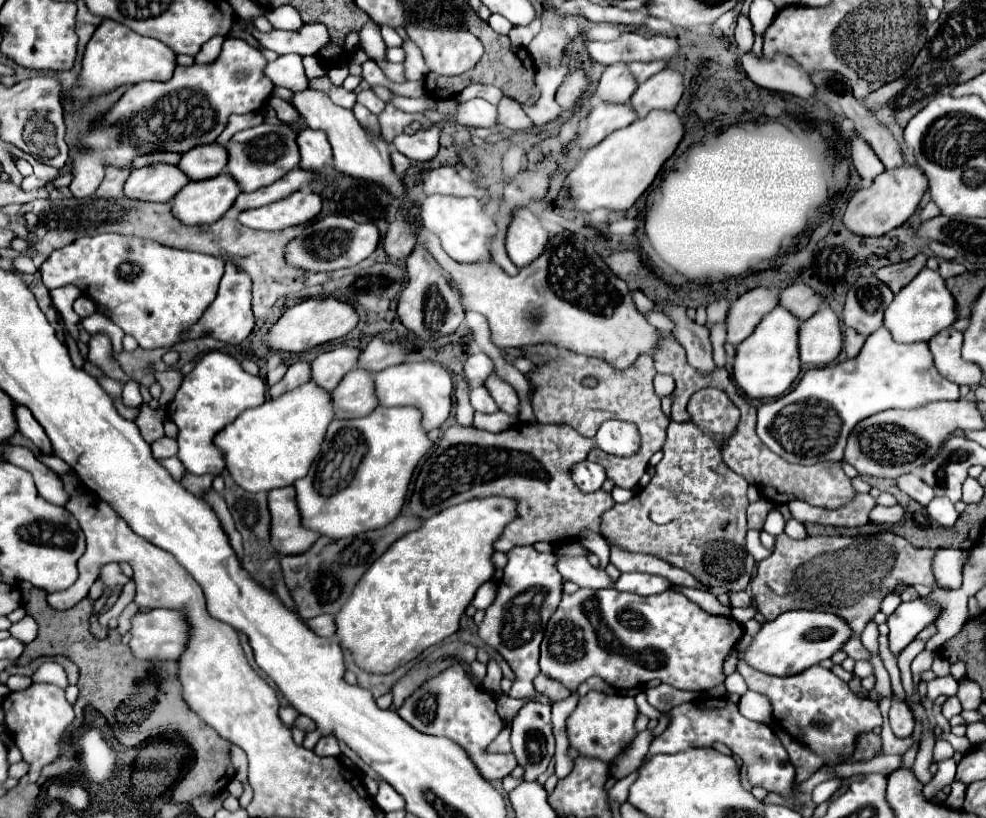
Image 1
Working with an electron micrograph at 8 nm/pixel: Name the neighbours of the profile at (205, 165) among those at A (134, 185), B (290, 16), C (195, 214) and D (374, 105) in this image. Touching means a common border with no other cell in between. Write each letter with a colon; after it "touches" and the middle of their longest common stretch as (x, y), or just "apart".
A: touches (183, 173)
B: apart
C: touches (207, 178)
D: apart

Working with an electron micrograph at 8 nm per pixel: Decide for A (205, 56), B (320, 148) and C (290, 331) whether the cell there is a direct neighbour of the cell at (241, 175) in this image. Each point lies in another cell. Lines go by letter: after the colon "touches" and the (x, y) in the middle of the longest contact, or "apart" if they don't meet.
A: apart
B: touches (298, 150)
C: apart

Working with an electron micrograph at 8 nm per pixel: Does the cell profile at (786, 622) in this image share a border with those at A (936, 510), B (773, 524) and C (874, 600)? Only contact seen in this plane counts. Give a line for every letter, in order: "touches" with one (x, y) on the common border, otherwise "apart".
A: apart
B: apart
C: touches (816, 610)

